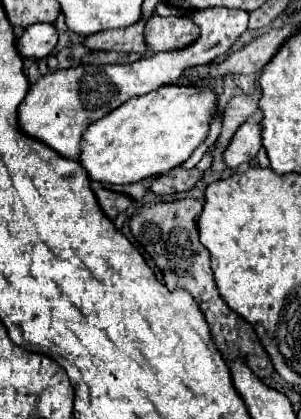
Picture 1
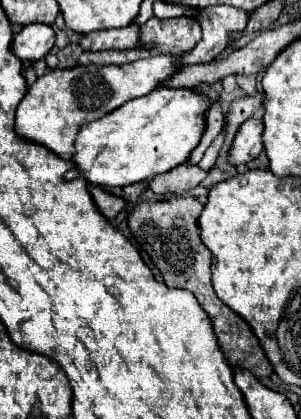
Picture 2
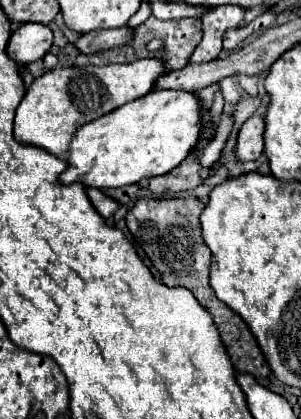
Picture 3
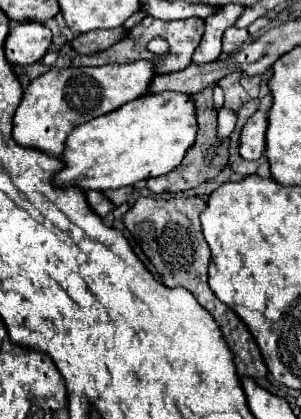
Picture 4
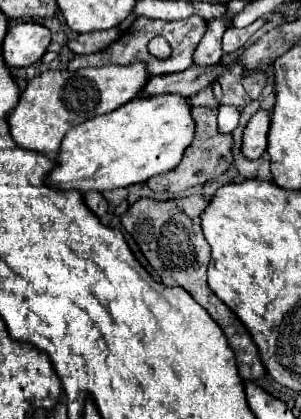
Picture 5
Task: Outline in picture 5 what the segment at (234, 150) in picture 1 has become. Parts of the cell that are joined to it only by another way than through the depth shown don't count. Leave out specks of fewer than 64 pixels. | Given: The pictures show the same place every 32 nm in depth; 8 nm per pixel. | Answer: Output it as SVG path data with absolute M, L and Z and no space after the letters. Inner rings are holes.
M258 110L246 130L244 130L244 144L242 144L242 152L246 158L254 160L254 158L260 158L268 146L268 128L270 128L270 112L268 110Z

